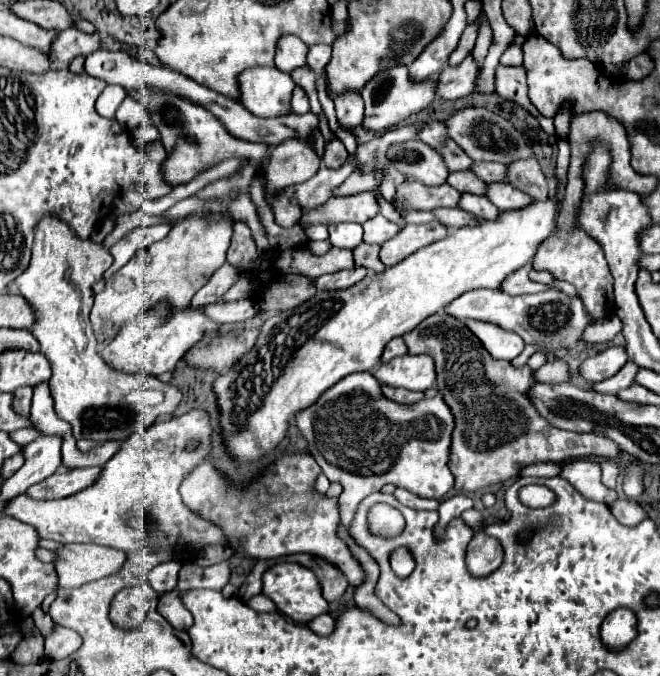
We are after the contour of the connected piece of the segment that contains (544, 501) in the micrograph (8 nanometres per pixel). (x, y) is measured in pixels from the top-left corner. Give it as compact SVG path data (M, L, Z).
M532 484L532 486L524 486L520 490L520 500L526 502L526 506L530 506L530 508L544 508L544 506L550 506L556 500L556 496L546 486Z

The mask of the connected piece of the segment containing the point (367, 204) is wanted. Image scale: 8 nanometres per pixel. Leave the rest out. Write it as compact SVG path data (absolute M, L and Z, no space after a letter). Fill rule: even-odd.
M362 192L356 196L346 198L330 198L326 204L304 212L302 220L306 224L336 224L336 222L358 222L364 224L366 220L374 218L380 212L378 196L372 192Z

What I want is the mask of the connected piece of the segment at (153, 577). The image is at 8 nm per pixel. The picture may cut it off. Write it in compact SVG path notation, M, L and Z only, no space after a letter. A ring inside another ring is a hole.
M172 560L172 562L162 562L162 564L154 566L154 568L148 572L148 582L150 582L150 586L152 586L158 594L176 590L180 566L182 566L182 564L176 562L176 560Z

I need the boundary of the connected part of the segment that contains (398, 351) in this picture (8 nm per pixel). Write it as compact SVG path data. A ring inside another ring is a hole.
M394 338L394 340L390 340L390 342L386 344L386 350L384 350L384 354L382 354L382 362L390 362L392 358L404 356L406 352L408 352L408 348L406 348L404 340L402 340L402 338Z

